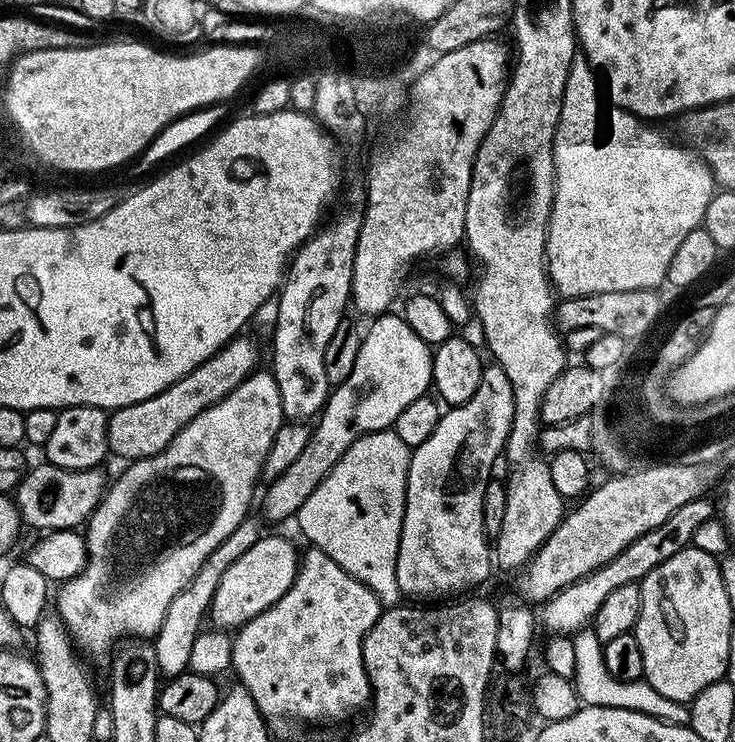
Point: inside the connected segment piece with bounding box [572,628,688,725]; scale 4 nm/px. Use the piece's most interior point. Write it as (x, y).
(594, 684)

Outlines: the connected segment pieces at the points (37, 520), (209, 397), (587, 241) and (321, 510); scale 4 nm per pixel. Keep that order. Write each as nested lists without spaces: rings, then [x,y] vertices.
[[[40,462],[37,468],[31,468],[21,475],[14,489],[15,506],[27,527],[29,524],[32,528],[44,528],[40,530],[79,529],[104,499],[106,480],[104,484],[100,468],[66,470],[47,462]]]
[[[241,334],[228,341],[223,348],[220,348],[206,362],[202,362],[190,374],[186,374],[176,384],[171,384],[166,390],[154,394],[154,398],[146,398],[137,404],[131,404],[125,408],[115,409],[108,418],[108,450],[113,457],[125,462],[134,460],[145,460],[170,446],[170,442],[182,431],[187,424],[198,414],[202,414],[210,406],[214,406],[219,400],[225,400],[229,394],[247,380],[253,372],[257,371],[260,360],[260,352],[256,349],[254,341],[248,334]]]
[[[576,58],[572,61],[568,77],[566,78],[566,86],[564,87],[564,97],[560,103],[560,117],[558,118],[558,126],[554,134],[554,170],[556,171],[556,189],[554,190],[554,202],[552,203],[552,213],[550,214],[550,222],[548,223],[548,241],[544,247],[544,254],[548,262],[548,278],[552,281],[552,287],[561,297],[567,298],[569,296],[585,296],[586,294],[610,294],[614,290],[642,290],[643,288],[651,288],[653,290],[659,289],[659,284],[662,285],[667,281],[668,271],[670,270],[670,262],[674,258],[674,250],[678,250],[678,246],[682,246],[682,238],[686,238],[686,234],[690,234],[696,228],[701,227],[704,223],[704,215],[706,214],[706,206],[710,206],[713,196],[718,191],[718,185],[715,178],[712,176],[711,170],[708,168],[704,157],[697,155],[692,148],[685,146],[683,143],[677,142],[675,144],[672,140],[667,140],[662,133],[659,132],[659,127],[649,126],[642,122],[641,117],[635,116],[632,112],[627,112],[625,108],[617,108],[615,106],[607,106],[604,108],[605,101],[602,99],[602,88],[598,83],[597,73],[594,71],[591,64],[583,58]]]
[[[395,430],[368,432],[348,447],[340,461],[328,472],[327,478],[316,487],[314,494],[302,502],[298,513],[300,532],[309,540],[307,543],[334,558],[334,562],[338,562],[346,574],[358,578],[358,582],[365,584],[384,606],[396,606],[402,600],[396,563],[406,506],[408,464],[411,460],[410,449],[402,438],[398,438]]]

